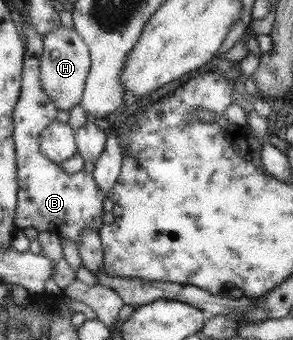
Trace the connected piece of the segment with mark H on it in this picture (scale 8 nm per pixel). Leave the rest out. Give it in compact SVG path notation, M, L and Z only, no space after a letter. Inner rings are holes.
M58 24L43 35L43 54L39 58L39 79L48 99L56 109L70 111L83 95L83 85L91 67L87 44L74 28Z

